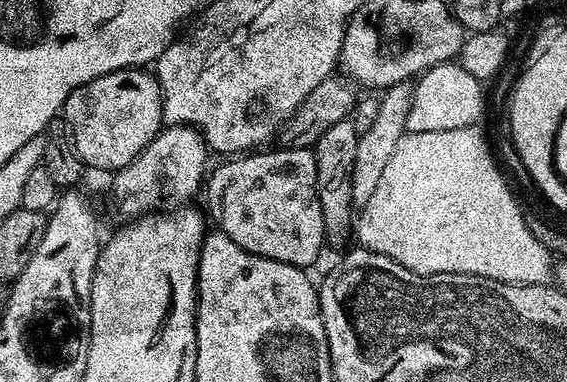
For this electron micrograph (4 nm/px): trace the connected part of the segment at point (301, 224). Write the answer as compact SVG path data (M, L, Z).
M271 148L263 149L261 152L250 152L245 156L234 156L223 166L218 166L209 171L208 177L204 182L204 195L206 194L206 202L210 205L212 213L218 217L221 233L227 234L236 244L240 244L240 248L244 248L248 252L252 252L261 258L271 258L277 262L284 264L292 264L293 266L301 266L310 268L310 265L318 258L318 253L324 247L324 239L326 237L326 229L324 228L324 220L322 219L322 209L320 208L320 200L314 185L316 184L316 160L314 159L313 149L310 148L282 148L286 150L270 150Z

